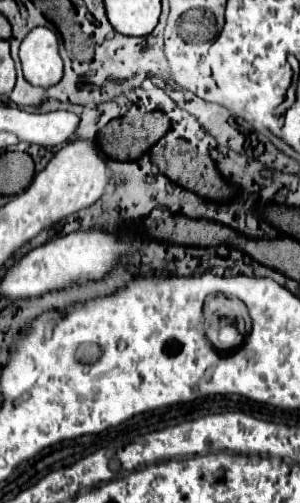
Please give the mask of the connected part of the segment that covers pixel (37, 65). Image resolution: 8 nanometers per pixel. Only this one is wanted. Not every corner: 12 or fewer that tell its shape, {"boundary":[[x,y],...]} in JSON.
{"boundary":[[35,27],[19,57],[31,85],[49,89],[63,77],[55,31]]}

